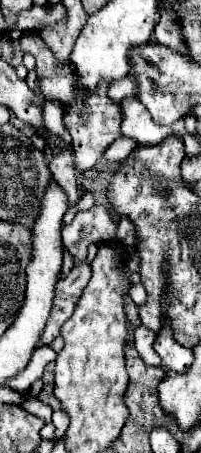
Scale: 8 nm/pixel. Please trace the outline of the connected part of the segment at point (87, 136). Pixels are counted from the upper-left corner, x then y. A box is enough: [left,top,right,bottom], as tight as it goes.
[18,30,122,170]

